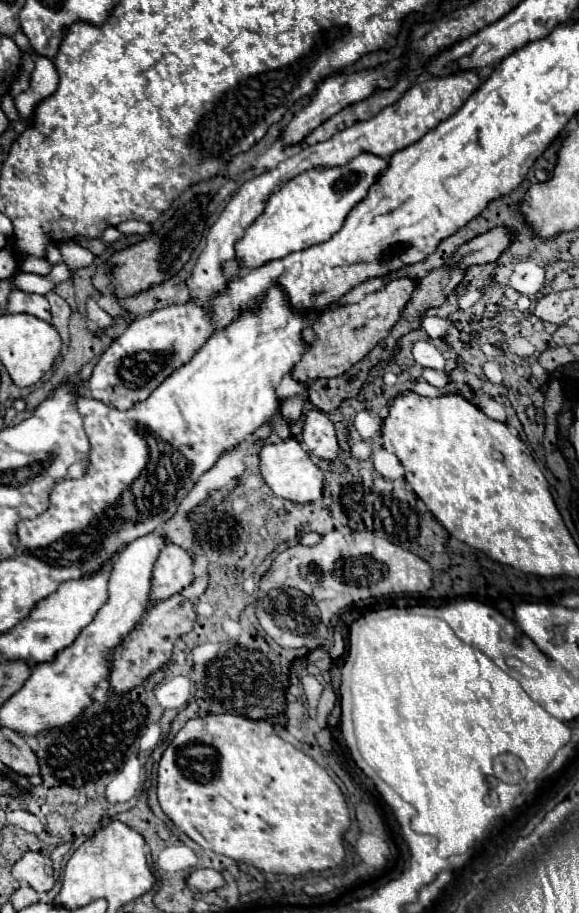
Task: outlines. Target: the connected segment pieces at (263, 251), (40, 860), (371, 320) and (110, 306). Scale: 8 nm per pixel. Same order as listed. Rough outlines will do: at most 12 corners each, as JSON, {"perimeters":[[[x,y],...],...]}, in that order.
{"perimeters":[[[387,166],[299,174],[235,244],[241,268],[329,240]],[[27,852],[15,862],[13,878],[37,892],[55,884],[51,860]],[[391,280],[323,312],[301,340],[299,382],[357,364],[399,320],[415,282]],[[99,296],[97,304],[113,316],[123,314],[111,296]]]}

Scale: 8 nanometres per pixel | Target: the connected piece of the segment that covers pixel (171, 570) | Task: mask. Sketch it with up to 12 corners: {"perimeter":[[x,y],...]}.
{"perimeter":[[175,544],[159,552],[149,604],[187,588],[193,556]]}

